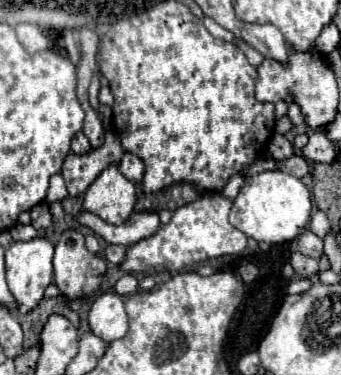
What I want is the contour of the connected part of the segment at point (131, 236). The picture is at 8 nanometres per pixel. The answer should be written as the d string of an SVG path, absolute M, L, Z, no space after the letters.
M82 212L78 214L76 220L94 230L96 234L100 234L108 244L122 244L122 246L132 246L138 240L152 236L160 226L156 212L134 212L120 226L112 226L92 212Z

